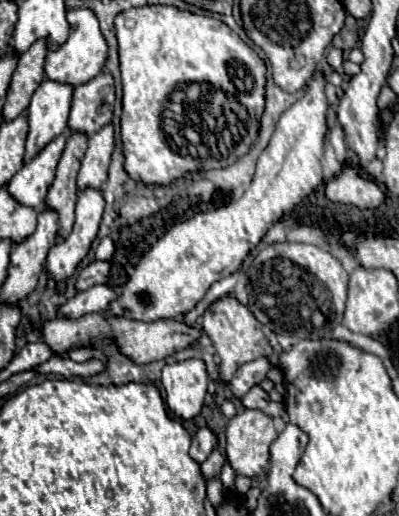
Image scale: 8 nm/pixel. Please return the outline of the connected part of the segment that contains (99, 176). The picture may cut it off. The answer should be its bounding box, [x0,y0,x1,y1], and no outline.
[78,123,114,189]

